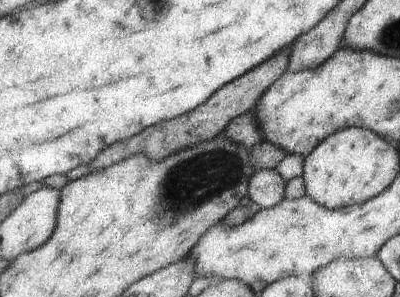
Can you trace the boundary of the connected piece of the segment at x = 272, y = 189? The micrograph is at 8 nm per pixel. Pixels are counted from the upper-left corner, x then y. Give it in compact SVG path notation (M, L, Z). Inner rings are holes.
M275 169L255 170L248 179L246 195L260 208L268 208L283 198L285 182Z

